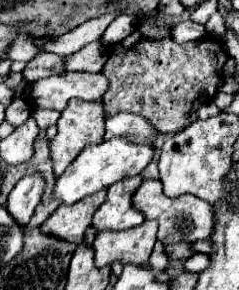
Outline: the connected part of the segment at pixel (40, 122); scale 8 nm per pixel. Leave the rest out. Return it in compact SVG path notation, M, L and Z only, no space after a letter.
M33 108L31 110L31 118L37 122L37 126L41 130L45 130L49 124L57 124L59 116L61 116L61 112L57 112L57 110L45 110L45 108Z

